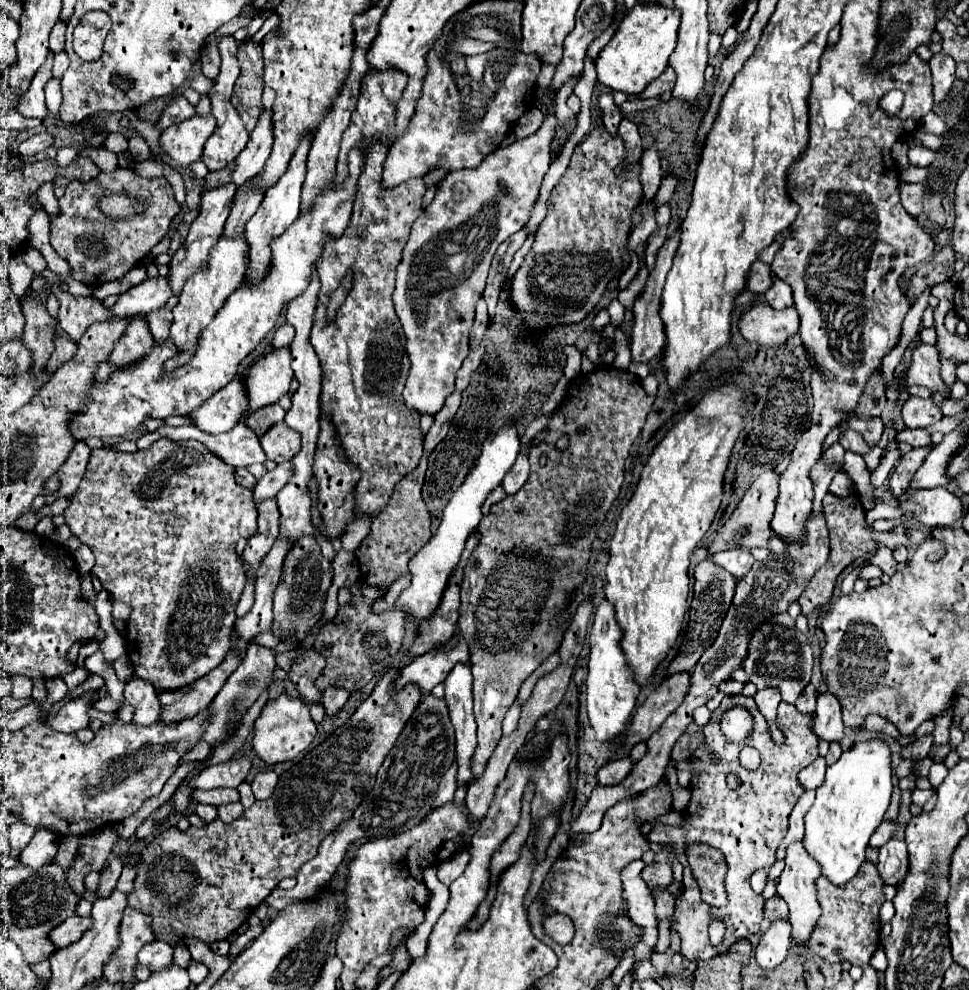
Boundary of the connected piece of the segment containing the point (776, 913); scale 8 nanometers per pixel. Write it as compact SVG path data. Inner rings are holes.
M774 895L772 899L768 899L768 901L766 901L764 915L766 915L766 919L768 919L768 921L774 921L774 919L778 919L778 917L788 919L788 907L786 907L786 903L784 903L784 901L780 901L780 897L778 897L778 895Z

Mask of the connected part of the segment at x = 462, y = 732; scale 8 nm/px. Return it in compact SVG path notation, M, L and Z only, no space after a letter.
M456 665L446 679L446 703L456 729L456 785L472 781L472 751L476 749L476 721L472 713L472 673L466 665Z

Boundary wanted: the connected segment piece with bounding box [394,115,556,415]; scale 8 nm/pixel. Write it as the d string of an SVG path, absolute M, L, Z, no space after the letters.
M550 115L544 119L542 127L532 137L514 141L504 149L492 151L474 169L460 169L448 173L448 177L438 183L438 193L434 201L426 207L426 211L416 219L412 227L410 239L404 247L404 259L398 265L394 309L406 335L406 353L410 359L404 399L406 407L418 411L420 415L436 415L442 409L444 399L454 391L456 371L468 355L474 309L484 293L490 261L498 245L516 231L520 231L530 219L530 211L538 199L542 179L550 167L550 139L554 125L556 117Z

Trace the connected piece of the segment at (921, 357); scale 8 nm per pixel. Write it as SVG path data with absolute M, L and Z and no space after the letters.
M918 345L918 349L912 353L912 365L908 369L908 385L924 385L932 391L932 401L942 407L942 403L948 399L946 385L940 377L940 357L938 349L934 345Z

